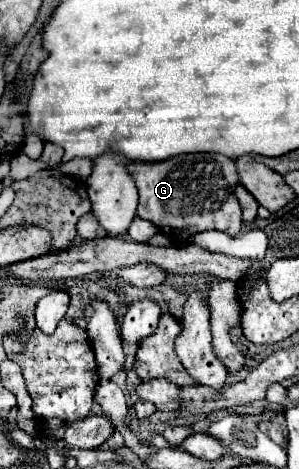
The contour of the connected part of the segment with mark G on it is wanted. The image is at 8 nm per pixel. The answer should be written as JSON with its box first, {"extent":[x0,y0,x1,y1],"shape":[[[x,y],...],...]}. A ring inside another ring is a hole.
{"extent":[127,153,243,241],"shape":[[[185,153],[157,163],[137,161],[127,167],[139,189],[137,215],[155,223],[173,241],[193,237],[207,229],[235,237],[243,229],[241,207],[235,197],[239,175],[233,159],[217,153]]]}

